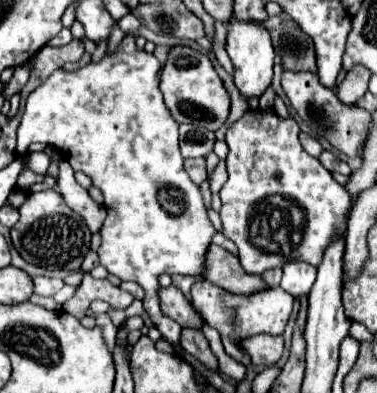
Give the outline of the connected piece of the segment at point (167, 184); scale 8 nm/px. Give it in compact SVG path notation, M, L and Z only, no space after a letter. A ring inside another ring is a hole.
M126 36L126 38L122 40L122 44L120 44L120 50L118 50L114 56L104 56L102 62L98 62L98 64L92 62L92 64L88 64L88 66L84 66L84 68L76 70L76 72L70 72L70 74L66 74L64 70L56 70L56 72L54 72L44 84L40 84L40 86L28 96L28 100L26 100L26 110L24 110L22 120L20 120L20 126L18 126L18 154L24 156L24 154L28 152L28 146L34 144L34 142L44 142L44 144L48 144L48 146L54 146L56 150L60 150L60 152L64 154L64 158L70 162L70 166L72 166L74 170L84 172L84 174L92 180L92 186L96 186L96 188L104 194L104 206L106 206L108 216L106 216L104 226L102 226L102 230L100 230L100 236L102 236L102 244L100 244L100 248L98 248L100 264L102 264L110 274L118 276L120 280L134 280L136 284L140 284L140 286L144 288L144 292L146 292L146 296L144 296L144 300L142 300L142 302L144 302L144 310L148 312L148 316L152 318L152 322L154 322L154 326L160 330L160 334L172 344L174 352L176 352L178 356L182 356L182 346L180 346L180 332L182 332L182 328L180 328L174 320L170 320L170 318L166 318L166 316L160 314L160 300L158 300L160 282L158 282L158 278L160 278L160 274L190 274L190 276L194 276L194 278L204 276L204 272L206 272L206 266L204 266L204 264L206 264L206 252L208 252L210 240L212 240L212 236L216 234L216 230L214 230L212 222L208 220L208 212L206 212L206 208L204 208L204 204L202 204L200 186L196 186L196 184L190 180L190 176L186 174L186 170L184 170L184 166L182 166L182 154L180 154L180 148L178 148L178 122L170 116L170 110L166 108L166 104L164 104L164 100L162 100L162 92L160 92L160 88L158 88L158 78L156 78L158 68L160 68L160 64L158 64L156 56L154 56L154 54L148 54L148 52L144 52L144 50L142 50L142 52L136 50L134 38L132 38L132 36Z

